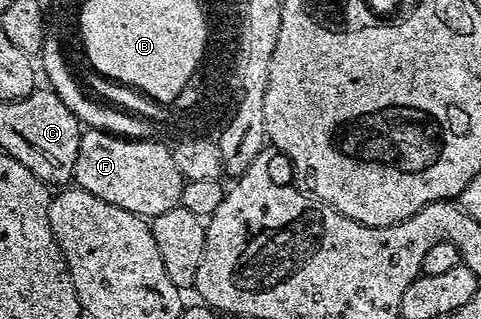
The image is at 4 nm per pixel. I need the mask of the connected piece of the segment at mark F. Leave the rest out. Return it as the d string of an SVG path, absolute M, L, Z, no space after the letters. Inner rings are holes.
M86 128L80 136L80 150L76 156L73 185L84 192L92 192L92 196L100 196L100 200L108 200L108 204L116 204L116 208L124 208L141 218L153 220L160 212L168 212L168 208L180 203L182 191L182 173L172 160L171 147L162 142L144 142L137 137L123 137L107 130Z

